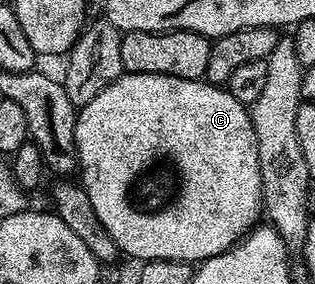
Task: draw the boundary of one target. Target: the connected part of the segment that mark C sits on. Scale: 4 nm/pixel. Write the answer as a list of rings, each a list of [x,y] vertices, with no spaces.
[[[128,72],[118,76],[116,80],[93,102],[82,105],[75,118],[75,145],[79,155],[78,175],[85,194],[89,194],[89,202],[93,202],[93,210],[97,210],[97,218],[101,226],[113,238],[124,257],[132,256],[135,262],[149,260],[186,260],[202,262],[229,250],[239,243],[252,228],[260,223],[263,212],[263,191],[261,190],[261,162],[257,158],[257,134],[253,130],[251,113],[248,105],[237,102],[226,87],[209,84],[206,79],[186,80],[176,76],[161,74],[137,74]]]

